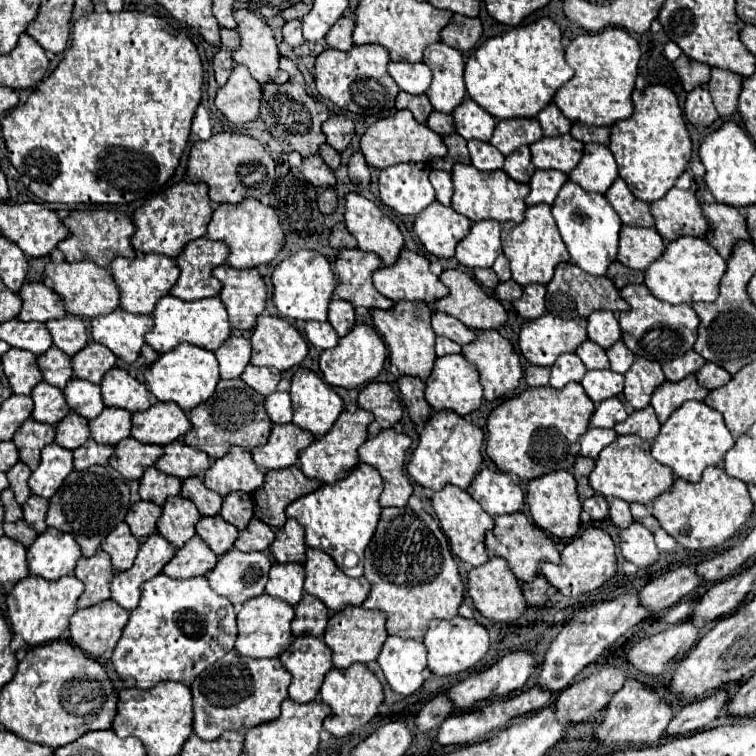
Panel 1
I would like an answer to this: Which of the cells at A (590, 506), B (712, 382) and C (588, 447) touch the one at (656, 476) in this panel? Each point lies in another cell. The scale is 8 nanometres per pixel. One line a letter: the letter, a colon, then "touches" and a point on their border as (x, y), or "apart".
A: touches (602, 495)
B: apart
C: touches (605, 447)

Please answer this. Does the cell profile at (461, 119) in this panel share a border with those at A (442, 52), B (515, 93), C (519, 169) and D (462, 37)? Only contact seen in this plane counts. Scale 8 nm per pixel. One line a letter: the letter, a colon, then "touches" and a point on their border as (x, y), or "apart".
A: touches (457, 105)
B: touches (483, 108)
C: apart
D: apart

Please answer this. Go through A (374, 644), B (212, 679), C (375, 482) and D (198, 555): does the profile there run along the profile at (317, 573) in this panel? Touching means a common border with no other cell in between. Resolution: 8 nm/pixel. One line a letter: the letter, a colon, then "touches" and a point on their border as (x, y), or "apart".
A: touches (345, 607)
B: apart
C: touches (328, 555)
D: apart

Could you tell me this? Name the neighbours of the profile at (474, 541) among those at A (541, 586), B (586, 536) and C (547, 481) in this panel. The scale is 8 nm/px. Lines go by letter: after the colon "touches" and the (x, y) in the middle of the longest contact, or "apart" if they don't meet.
A: apart
B: apart
C: apart

